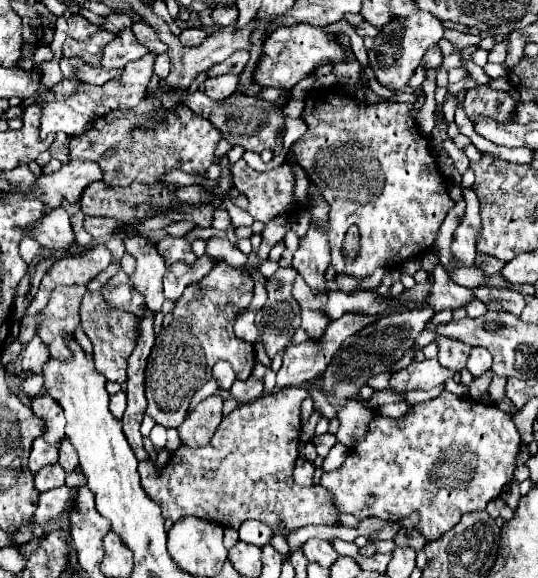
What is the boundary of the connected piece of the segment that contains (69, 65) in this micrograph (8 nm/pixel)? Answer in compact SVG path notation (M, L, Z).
M66 56L60 58L60 70L64 78L70 78L74 72L86 84L96 84L96 86L102 86L104 82L110 82L112 78L118 78L122 74L122 70L94 68L94 66L88 66L82 58L66 58Z

